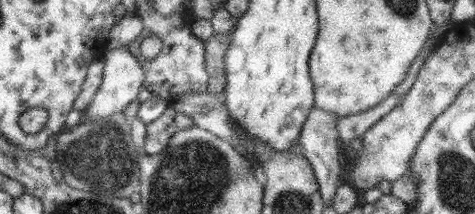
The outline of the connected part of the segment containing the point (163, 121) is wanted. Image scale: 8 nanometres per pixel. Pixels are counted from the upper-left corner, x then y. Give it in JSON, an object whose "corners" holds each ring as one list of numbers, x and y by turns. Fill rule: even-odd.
{"corners":[[169,103,165,112,146,125,144,151,146,154,159,154,168,145,170,138,180,130,187,130,194,125,192,118,185,112,177,112]]}

